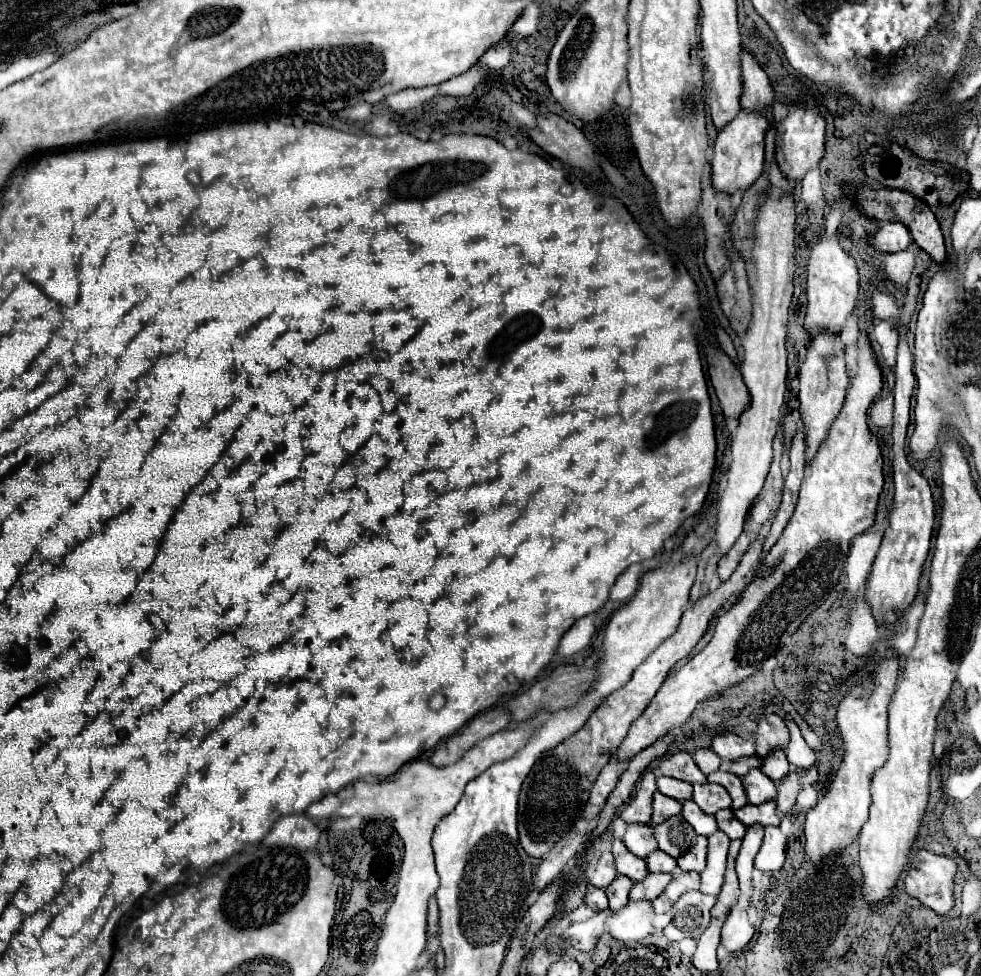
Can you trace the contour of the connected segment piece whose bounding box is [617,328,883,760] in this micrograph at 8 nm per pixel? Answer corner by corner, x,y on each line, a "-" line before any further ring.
861,328
857,352
857,376
851,380
845,404
835,418
829,436
819,448
815,462
807,466
797,506
787,528
777,540
777,550
787,562
773,564
773,550
767,554
767,566
761,568
751,586
741,592
737,602
717,618
711,642
675,676
663,682
647,710
631,724
629,734
617,748
617,756
621,760
633,758
639,750
651,746
655,740
681,726
705,698
739,684
761,668
761,664
779,650
781,636
785,632
793,634
827,598
839,580
851,540
873,524
877,500
883,488
883,458
877,440
869,432
867,410
879,396
883,382
875,352
869,344
867,328

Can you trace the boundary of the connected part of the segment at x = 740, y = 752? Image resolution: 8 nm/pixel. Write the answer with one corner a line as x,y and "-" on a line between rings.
735,734
715,736
711,748
715,750
717,756
721,756
723,760
731,760
731,762
735,762
735,760
739,760
743,756
753,756
755,754
753,742
743,740
739,736
735,736

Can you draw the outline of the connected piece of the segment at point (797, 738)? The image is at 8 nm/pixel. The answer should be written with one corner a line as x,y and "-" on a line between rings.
787,722
787,726
789,726
789,732
791,732
791,740
789,740
787,750
785,750
787,760
795,768
811,768
815,764
815,752
807,746
807,742
803,740
795,722

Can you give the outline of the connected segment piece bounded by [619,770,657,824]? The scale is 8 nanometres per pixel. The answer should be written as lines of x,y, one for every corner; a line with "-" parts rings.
647,770
641,778
641,782
637,784
635,796
629,804
623,806
619,818
623,818
625,822
641,822
641,824
649,824
651,814
653,814
653,792
657,790
655,786
655,776
651,770

